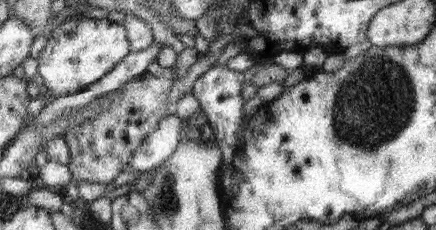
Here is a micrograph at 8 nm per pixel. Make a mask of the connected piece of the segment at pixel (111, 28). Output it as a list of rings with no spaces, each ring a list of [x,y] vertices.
[[[69,17],[55,28],[45,49],[37,58],[38,81],[52,98],[73,95],[85,91],[93,83],[100,82],[130,53],[127,29],[117,17],[86,19]]]

